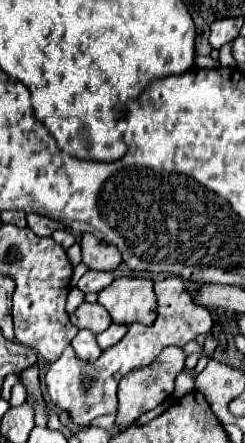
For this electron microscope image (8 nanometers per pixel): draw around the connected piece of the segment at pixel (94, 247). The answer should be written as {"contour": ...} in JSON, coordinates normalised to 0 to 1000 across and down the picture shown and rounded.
{"contour":[[[376,526],[335,530],[335,594],[392,612],[465,612],[490,598],[490,571],[465,553],[400,544]]]}

